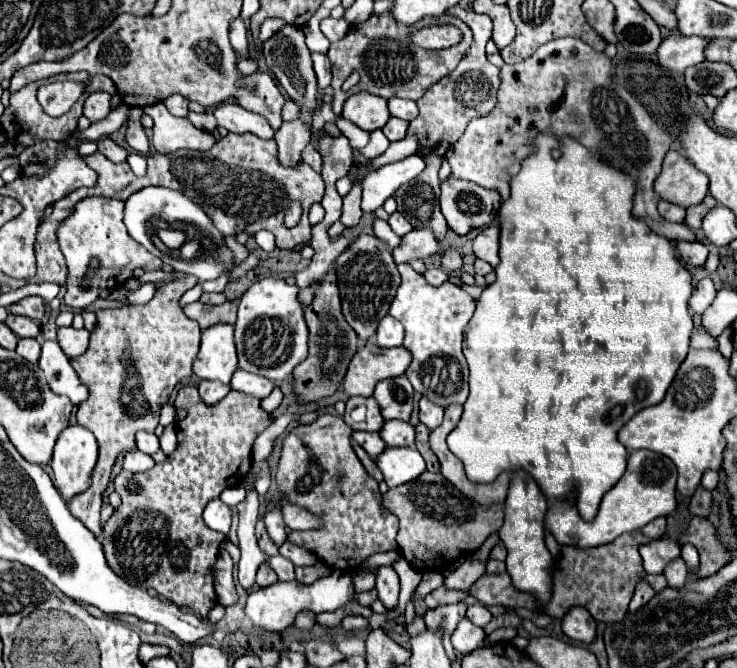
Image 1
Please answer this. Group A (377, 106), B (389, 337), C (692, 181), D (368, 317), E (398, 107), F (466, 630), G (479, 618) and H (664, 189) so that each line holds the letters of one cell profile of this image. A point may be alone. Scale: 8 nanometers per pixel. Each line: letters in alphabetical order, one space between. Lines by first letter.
A
B
C H
D
E
F
G

